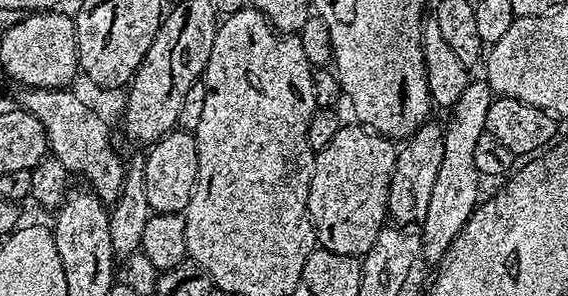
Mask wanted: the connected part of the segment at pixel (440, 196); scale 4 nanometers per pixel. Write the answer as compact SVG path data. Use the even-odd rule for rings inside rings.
M472 80L461 92L457 104L450 107L451 119L443 126L443 143L445 156L441 156L441 168L437 172L437 180L433 184L433 196L429 200L429 212L425 212L425 220L421 224L423 240L422 261L437 264L443 254L453 244L457 232L461 232L469 216L481 201L479 182L481 175L474 164L473 152L476 151L478 138L487 133L485 116L489 116L489 104L493 101L493 91L486 81Z

